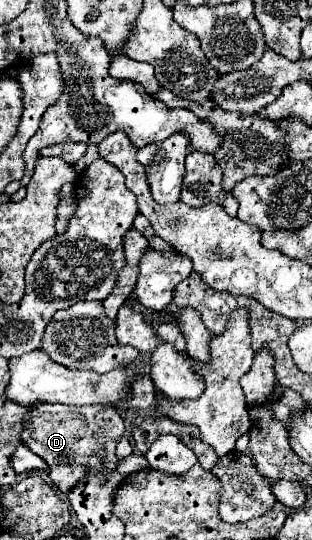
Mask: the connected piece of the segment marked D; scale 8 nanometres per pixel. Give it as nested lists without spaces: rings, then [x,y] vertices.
[[[37,403],[23,419],[21,441],[49,465],[49,477],[57,489],[67,493],[85,477],[85,461],[89,455],[105,459],[107,469],[117,467],[115,445],[123,437],[123,413],[115,407],[87,405],[49,405]]]

